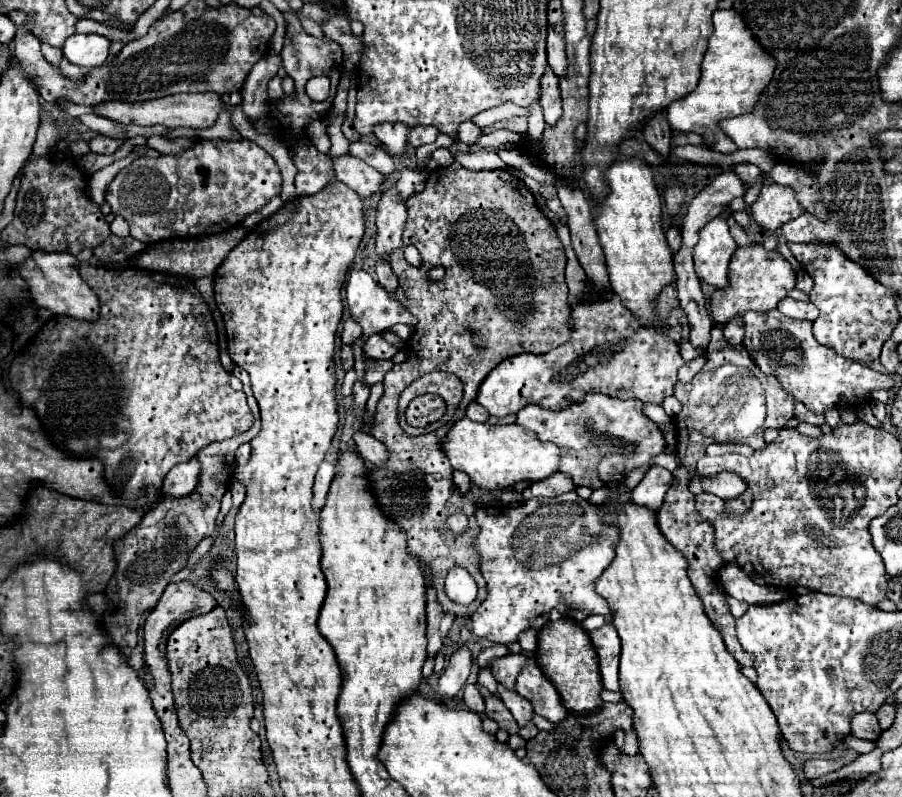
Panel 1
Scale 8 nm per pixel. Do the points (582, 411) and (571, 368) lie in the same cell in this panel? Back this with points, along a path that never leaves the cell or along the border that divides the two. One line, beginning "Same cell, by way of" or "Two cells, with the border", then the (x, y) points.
Two cells, with the border (541, 407), (544, 409), (562, 410), (571, 404), (582, 402), (589, 392), (603, 393), (620, 399)

